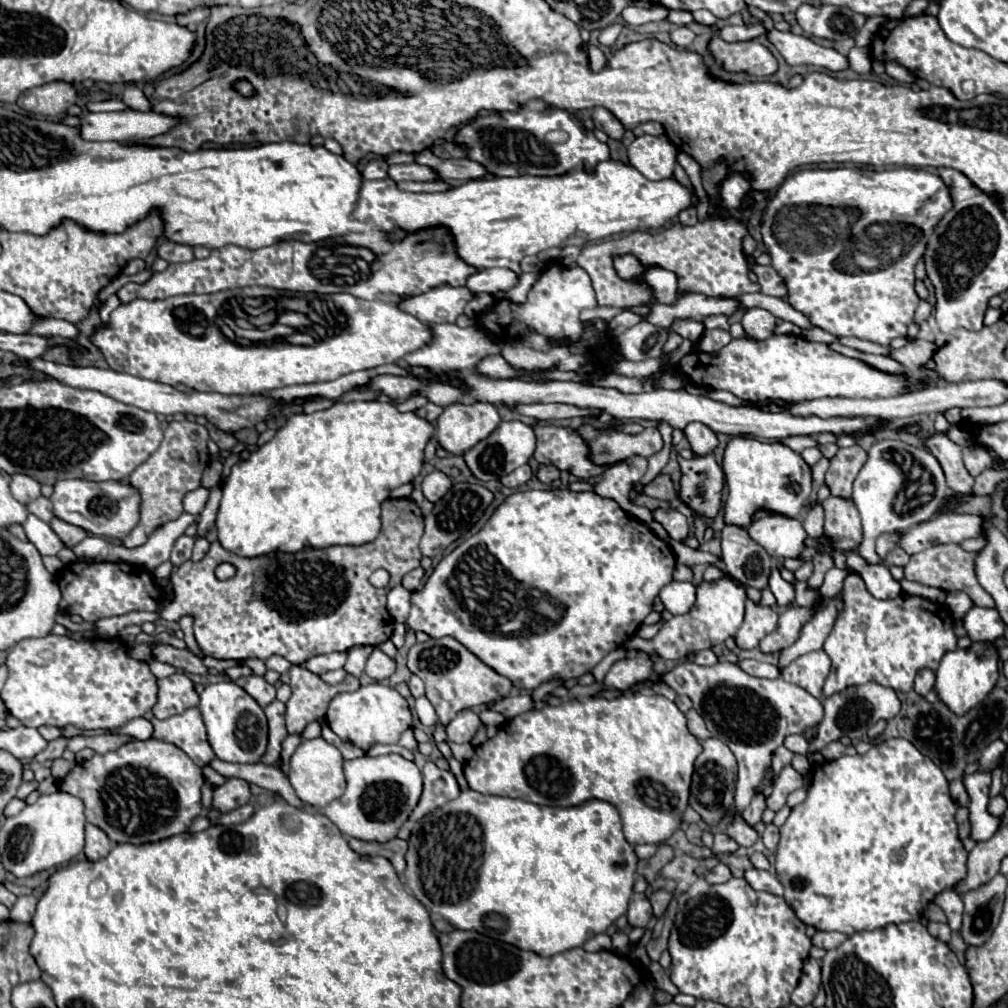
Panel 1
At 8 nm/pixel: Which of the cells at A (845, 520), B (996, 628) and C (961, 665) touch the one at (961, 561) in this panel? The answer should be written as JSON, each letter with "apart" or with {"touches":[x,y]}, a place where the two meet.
{"A":"apart","B":{"touches":[984,606]},"C":"apart"}

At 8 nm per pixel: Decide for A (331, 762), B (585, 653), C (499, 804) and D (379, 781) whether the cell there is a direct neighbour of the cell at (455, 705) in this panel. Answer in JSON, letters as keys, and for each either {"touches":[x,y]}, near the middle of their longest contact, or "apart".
{"A":"apart","B":{"touches":[477,657]},"C":"apart","D":"apart"}

